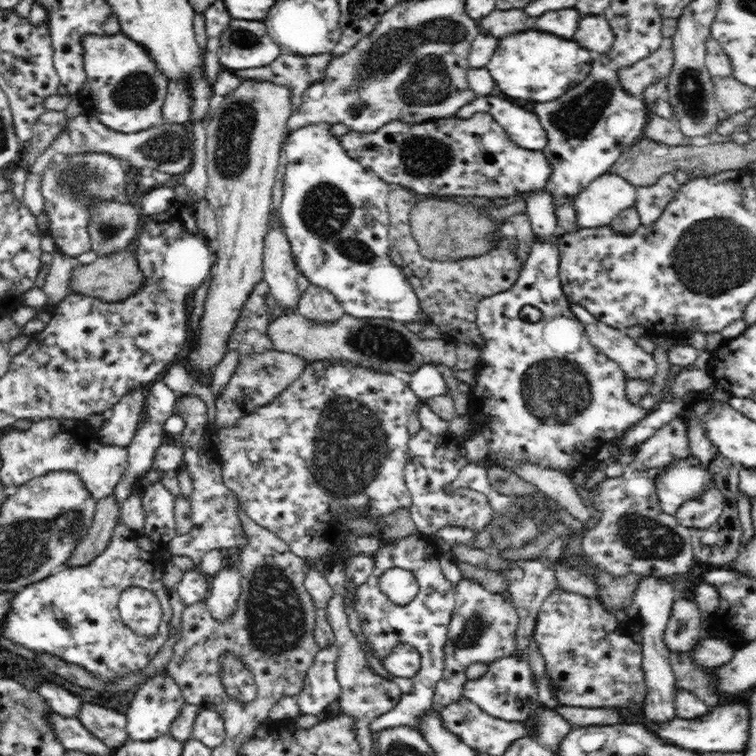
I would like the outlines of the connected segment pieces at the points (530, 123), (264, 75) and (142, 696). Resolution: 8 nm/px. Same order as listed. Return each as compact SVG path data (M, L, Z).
M480 96L472 104L458 108L455 119L468 119L475 112L486 112L492 115L506 134L522 149L543 150L548 146L548 133L540 122L540 117L526 106L516 106L505 96Z
M333 50L314 56L300 56L282 52L268 66L228 71L232 71L241 80L274 82L280 86L286 86L291 91L291 109L296 112L304 104L304 99L302 99L304 90L308 90L308 87L313 83L326 80L328 64L337 55Z
M160 674L144 683L136 692L130 707L125 714L127 719L126 731L128 740L134 742L146 742L158 738L160 735L168 734L172 722L179 717L180 710L183 709L183 692L174 679L165 674Z

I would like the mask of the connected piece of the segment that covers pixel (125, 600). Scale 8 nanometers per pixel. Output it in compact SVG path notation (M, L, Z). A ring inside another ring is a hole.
M129 586L120 592L117 607L122 622L136 635L149 640L158 638L163 610L152 590Z

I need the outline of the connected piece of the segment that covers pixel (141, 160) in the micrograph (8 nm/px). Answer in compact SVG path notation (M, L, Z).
M84 113L68 120L60 136L51 145L35 158L34 164L26 167L28 174L25 183L24 204L38 216L45 210L42 196L42 178L45 168L52 159L65 158L72 154L110 154L112 158L119 158L122 163L138 168L143 172L157 170L170 175L179 175L189 172L193 164L193 141L188 128L183 123L166 124L160 122L148 130L124 134L109 129L102 124L94 114Z

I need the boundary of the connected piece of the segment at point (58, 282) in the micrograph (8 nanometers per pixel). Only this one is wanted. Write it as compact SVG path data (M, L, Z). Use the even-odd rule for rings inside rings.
M54 251L52 256L49 273L41 289L46 293L48 304L56 306L68 295L67 287L71 270L81 263L77 257L59 251Z

